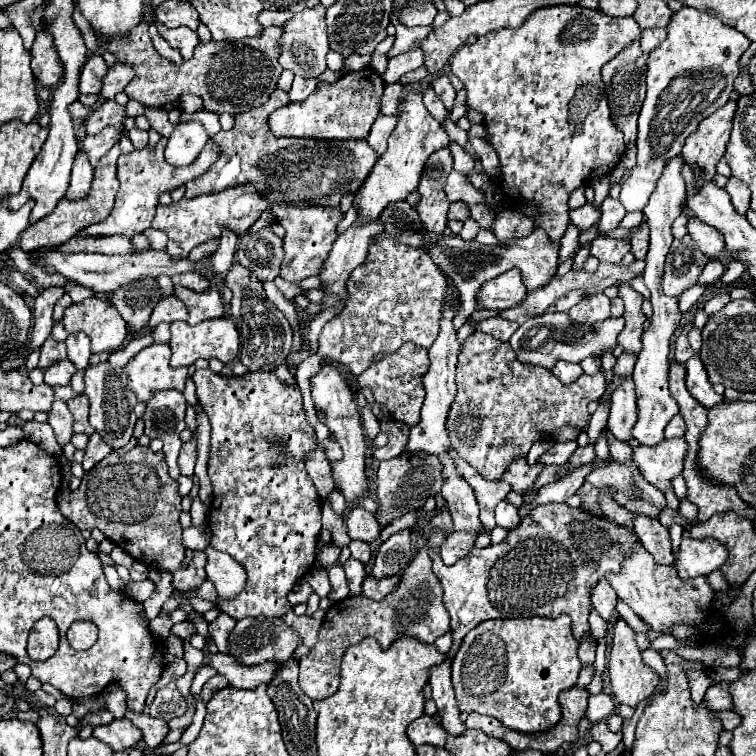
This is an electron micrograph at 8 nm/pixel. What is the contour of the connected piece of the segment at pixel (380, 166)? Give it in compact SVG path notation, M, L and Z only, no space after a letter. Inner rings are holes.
M406 92L402 96L398 116L396 116L398 124L396 124L392 136L388 138L388 150L376 162L370 176L362 184L360 192L356 194L354 204L360 208L358 222L376 220L390 202L404 200L406 194L414 192L418 188L424 164L430 158L430 154L440 148L446 148L450 144L450 138L448 138L446 130L442 128L442 124L436 124L436 120L432 120L432 116L428 116L428 110L422 104L422 96L424 96L422 92Z

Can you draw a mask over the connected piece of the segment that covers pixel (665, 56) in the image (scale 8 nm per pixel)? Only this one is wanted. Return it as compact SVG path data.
M682 8L672 16L666 40L648 56L648 92L638 116L638 162L622 182L620 192L626 212L642 210L648 204L666 160L680 154L686 136L728 102L738 76L738 60L748 46L750 40L742 32L726 26L708 12Z

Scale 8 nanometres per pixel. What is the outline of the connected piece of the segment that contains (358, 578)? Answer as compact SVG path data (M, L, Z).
M348 558L348 560L344 562L344 570L346 570L350 594L360 594L360 592L362 592L362 582L364 582L364 578L366 578L364 564L358 562L356 558Z

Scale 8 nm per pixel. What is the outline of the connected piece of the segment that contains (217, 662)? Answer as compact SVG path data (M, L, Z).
M212 654L210 666L216 668L218 674L226 676L230 680L230 686L244 688L244 690L258 688L258 684L268 684L274 678L274 674L282 668L280 662L244 666L240 660L226 654Z

